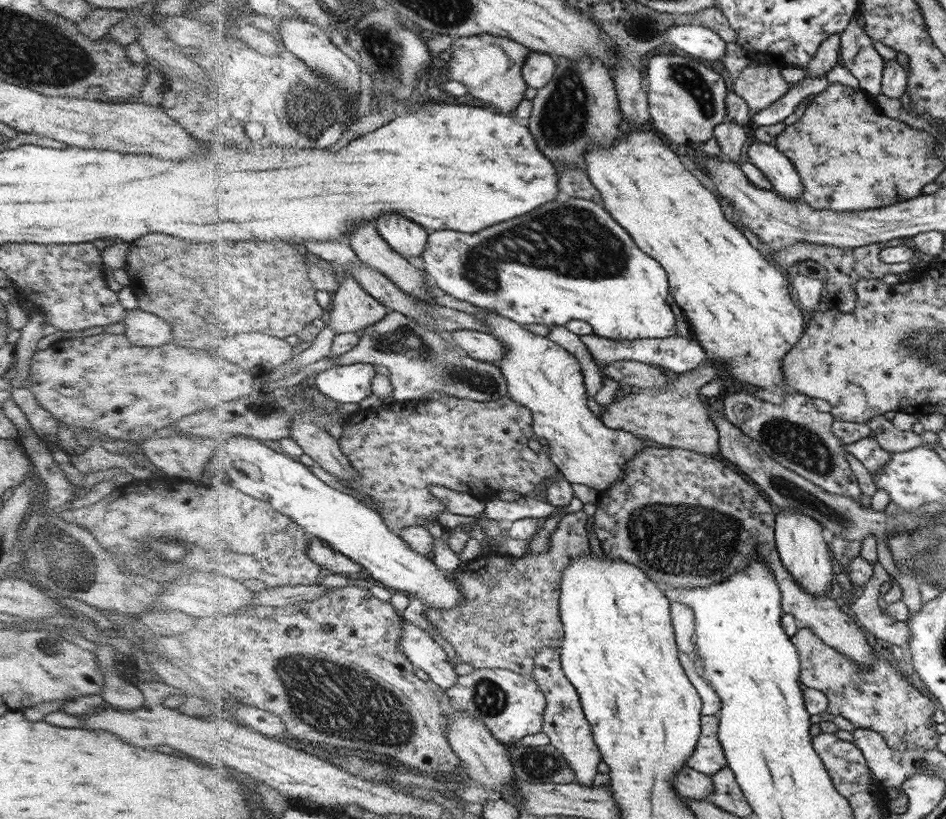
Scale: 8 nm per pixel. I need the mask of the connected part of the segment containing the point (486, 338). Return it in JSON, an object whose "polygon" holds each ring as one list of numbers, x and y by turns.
{"polygon":[[461,330,449,333,449,338,469,357,498,365,507,353,505,346,490,333]]}

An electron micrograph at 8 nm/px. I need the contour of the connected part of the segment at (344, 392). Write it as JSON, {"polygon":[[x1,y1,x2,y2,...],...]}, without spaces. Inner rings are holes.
{"polygon":[[372,363,338,365,317,374,317,387,324,395,341,404,360,404,374,395,378,366]]}

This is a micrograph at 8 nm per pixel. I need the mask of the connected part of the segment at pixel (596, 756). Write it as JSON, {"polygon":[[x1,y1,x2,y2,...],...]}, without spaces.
{"polygon":[[549,646,542,649,536,657,536,667,530,677,545,693,545,699,548,701,544,714,545,723,541,732,548,735,550,744,562,753,575,774,574,781,582,786,593,786,598,764,603,760,592,737,592,726,588,723,581,707,579,694,562,671,558,650]]}

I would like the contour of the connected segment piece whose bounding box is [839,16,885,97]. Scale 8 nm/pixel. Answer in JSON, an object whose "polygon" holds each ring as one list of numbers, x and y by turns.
{"polygon":[[856,18,841,32,840,63,859,80,859,88,875,97,881,93,883,62]]}

